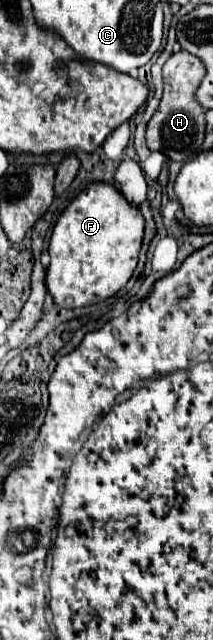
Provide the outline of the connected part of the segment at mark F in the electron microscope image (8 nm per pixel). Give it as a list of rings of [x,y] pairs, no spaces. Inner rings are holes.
[[[109,183],[87,185],[59,215],[49,239],[51,265],[45,285],[53,301],[65,309],[95,305],[115,295],[131,279],[143,243],[145,219],[121,191]]]

